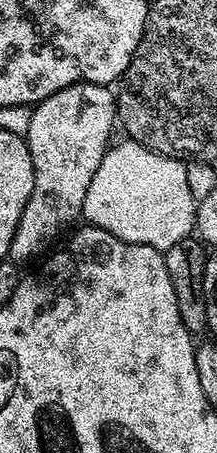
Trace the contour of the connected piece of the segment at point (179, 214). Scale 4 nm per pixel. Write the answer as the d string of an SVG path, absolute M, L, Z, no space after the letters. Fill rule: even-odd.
M135 141L123 142L109 146L102 157L102 165L98 165L98 173L94 173L90 189L86 189L83 218L91 226L106 229L122 241L150 245L165 252L170 245L189 238L196 225L197 200L194 195L192 199L192 183L188 180L188 171L180 164L179 158L160 155Z

